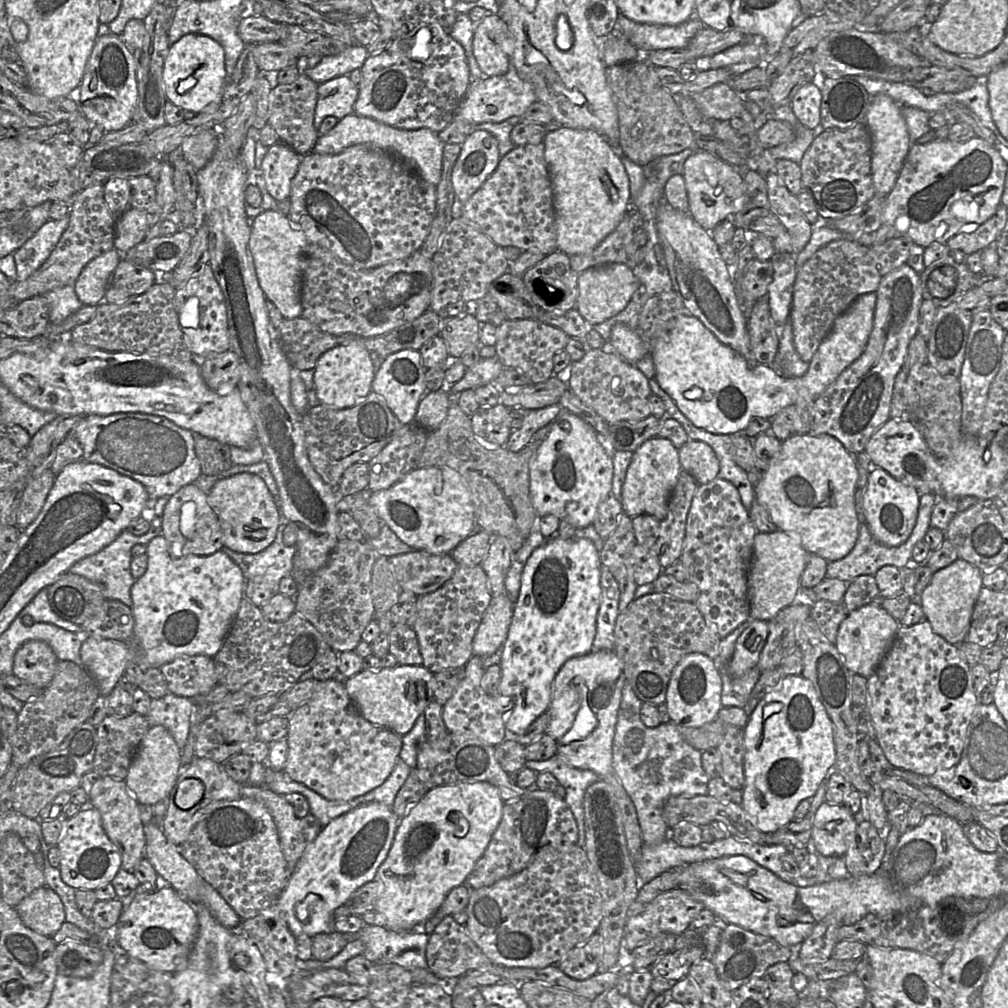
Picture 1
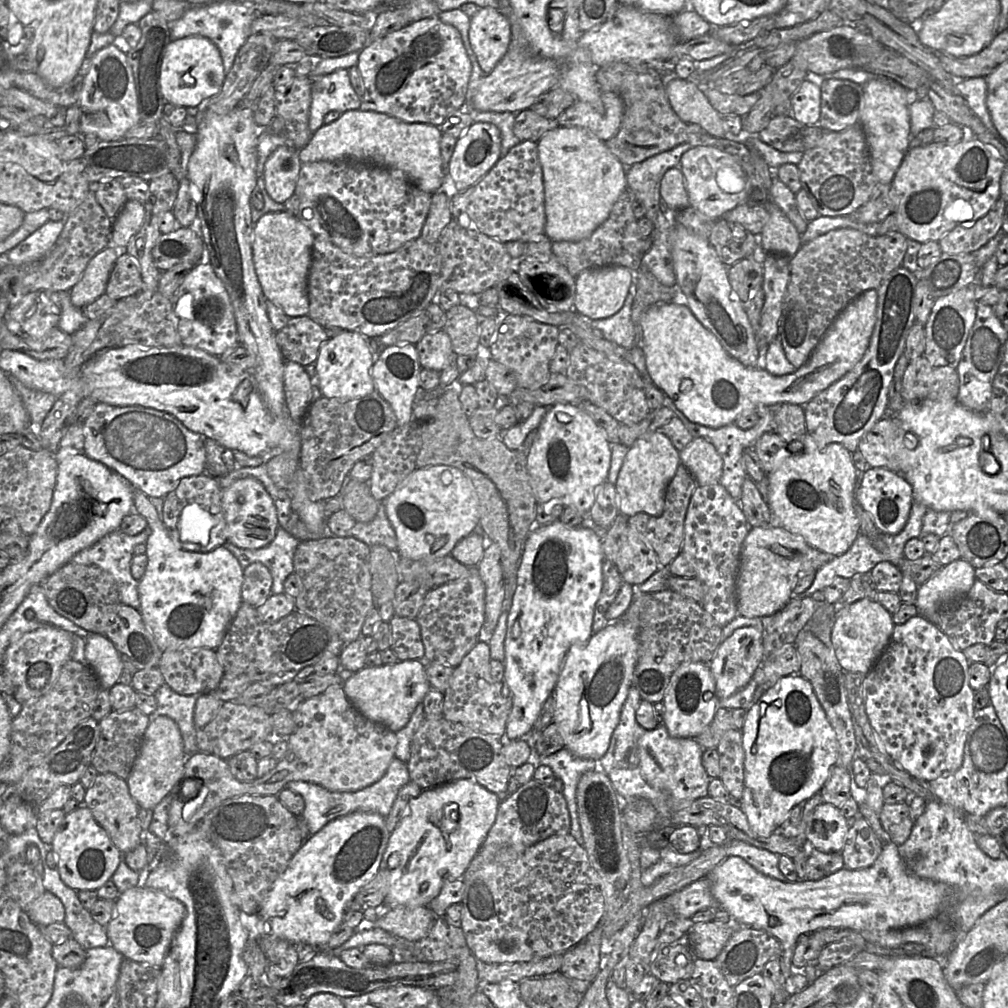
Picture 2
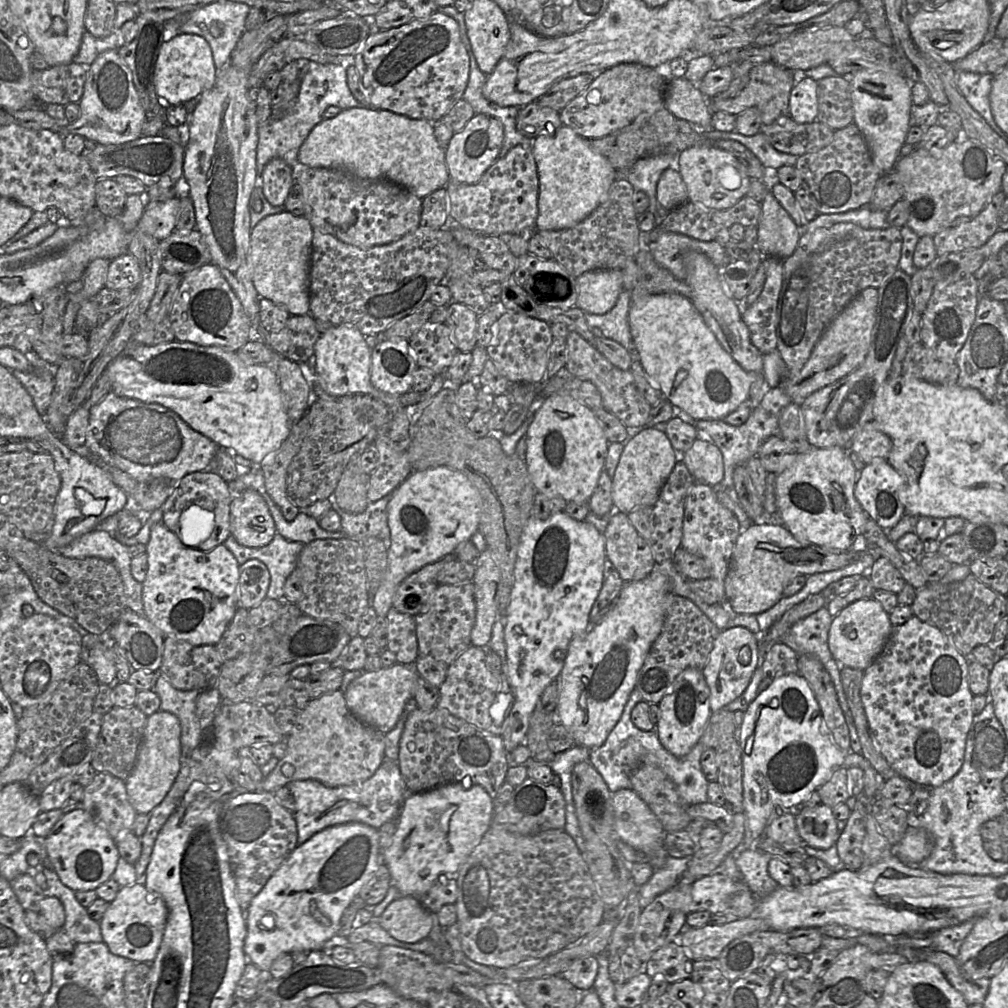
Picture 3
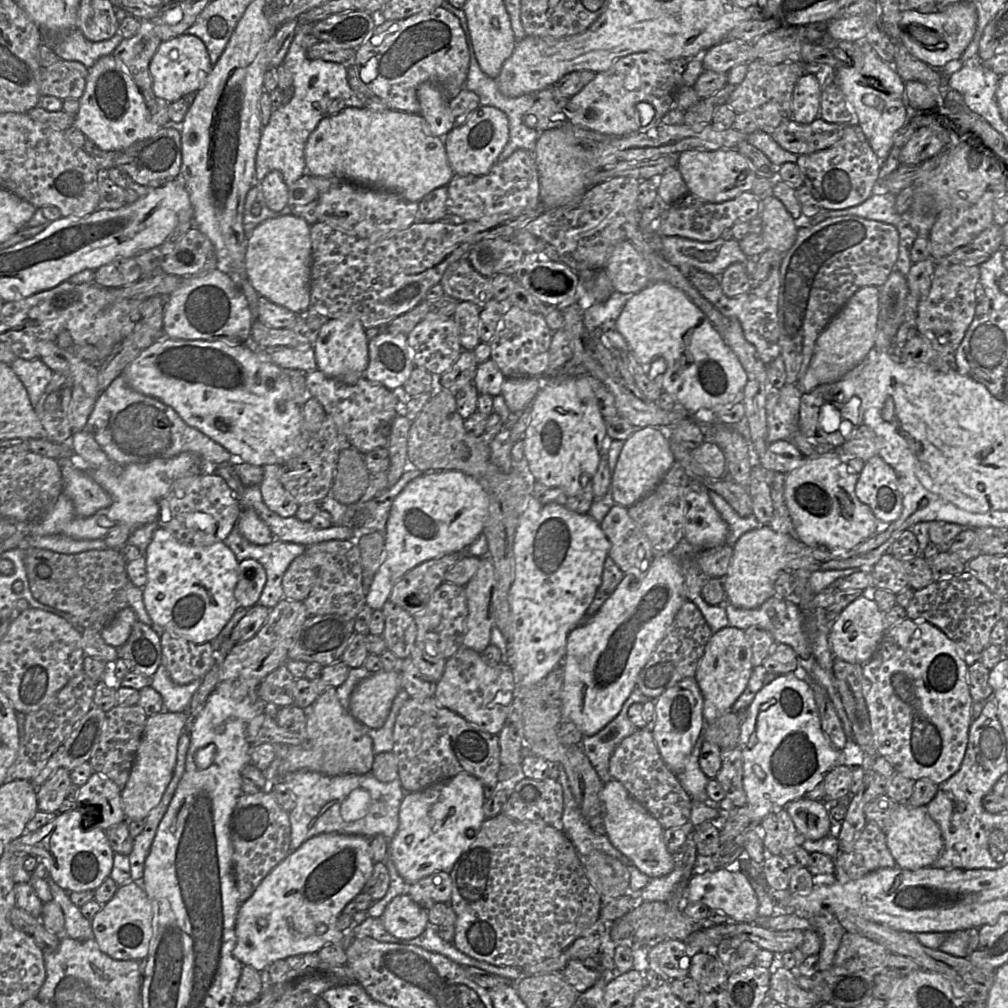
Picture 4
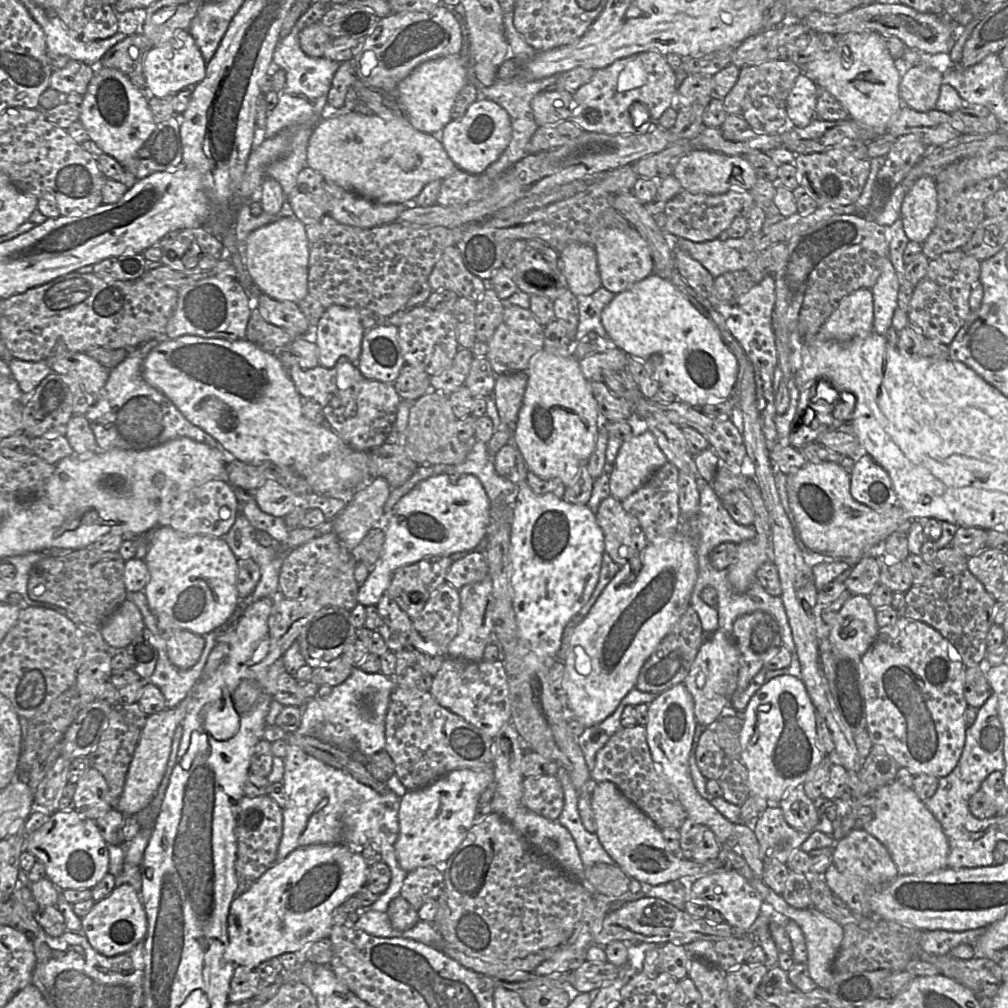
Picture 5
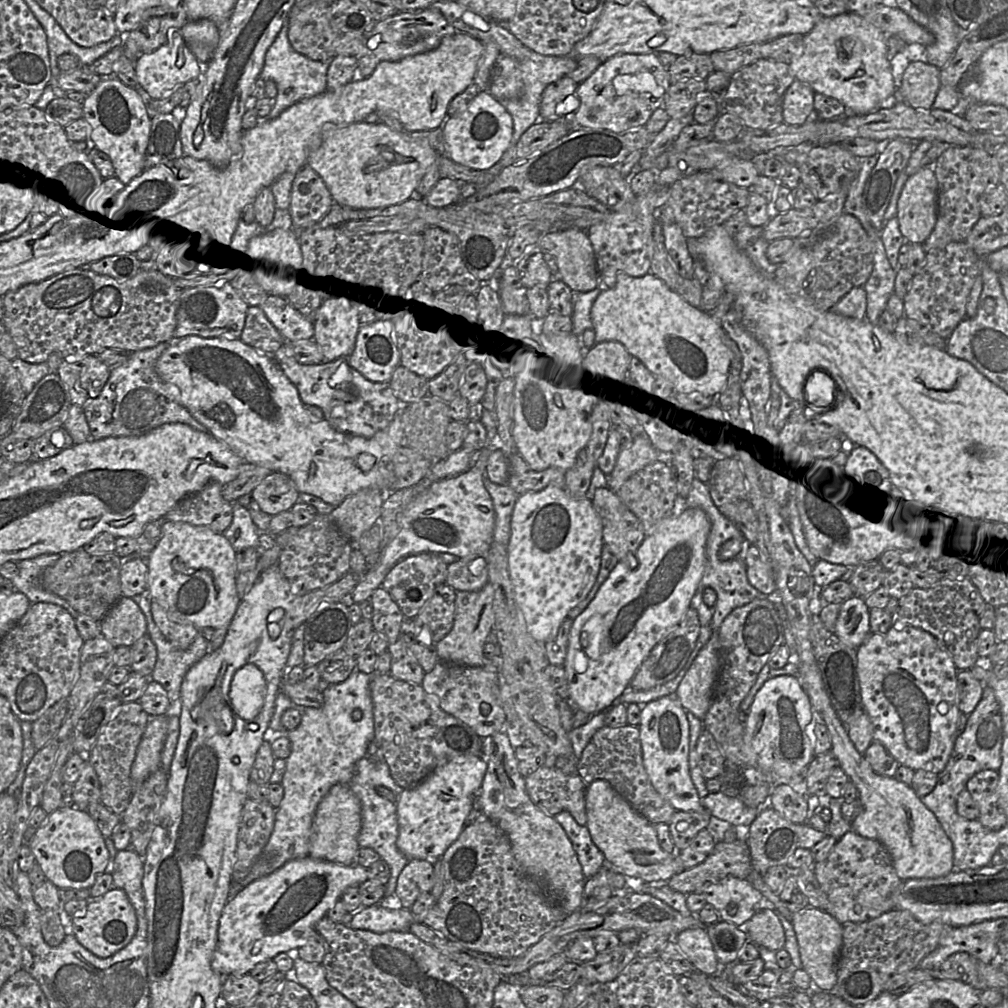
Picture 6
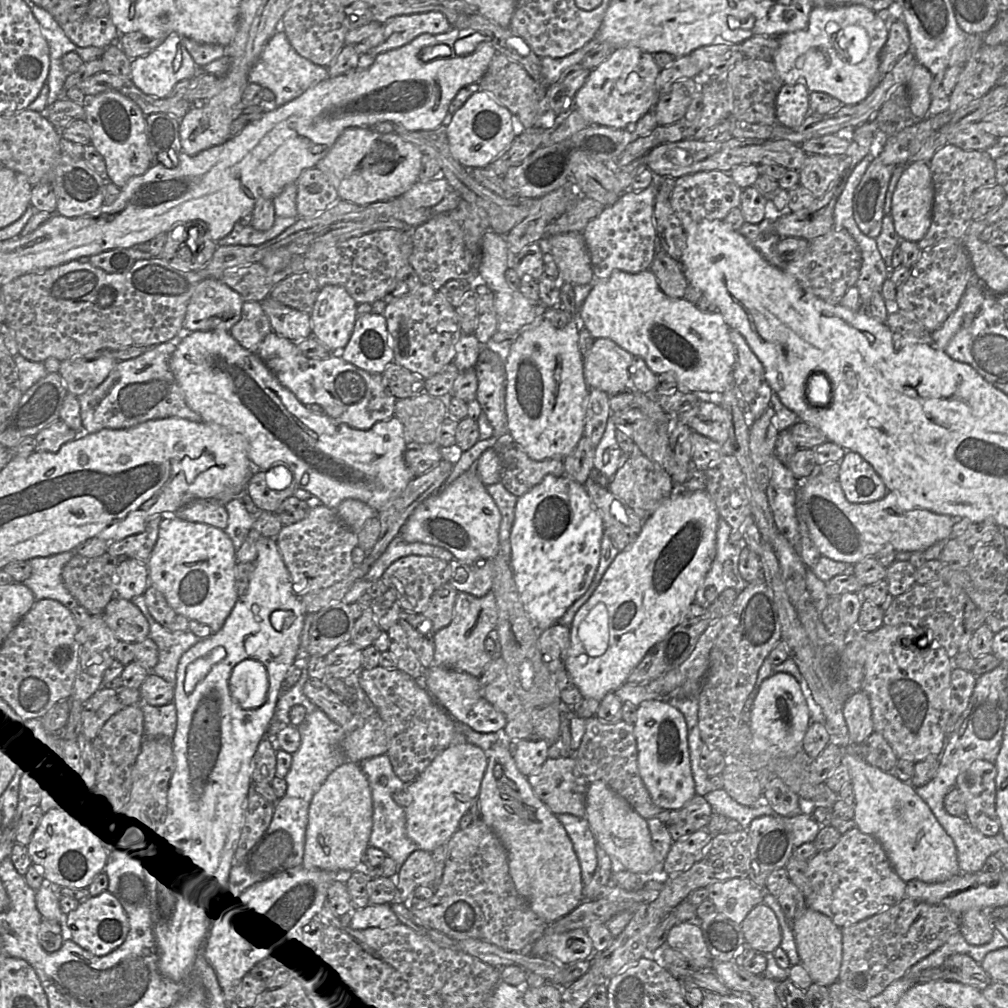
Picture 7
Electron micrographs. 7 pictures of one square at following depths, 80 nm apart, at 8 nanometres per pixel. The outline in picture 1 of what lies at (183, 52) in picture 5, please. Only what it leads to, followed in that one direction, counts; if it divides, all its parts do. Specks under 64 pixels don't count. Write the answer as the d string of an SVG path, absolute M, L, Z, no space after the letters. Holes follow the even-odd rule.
M186 34L169 46L162 79L167 100L184 111L198 114L211 103L220 105L227 84L224 48L209 36Z

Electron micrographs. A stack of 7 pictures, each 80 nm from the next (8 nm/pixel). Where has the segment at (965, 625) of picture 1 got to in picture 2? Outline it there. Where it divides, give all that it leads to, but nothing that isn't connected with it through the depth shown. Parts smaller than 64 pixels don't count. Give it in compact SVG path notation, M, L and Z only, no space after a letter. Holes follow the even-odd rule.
M962 558L941 567L918 587L916 607L919 615L928 620L944 603L966 595L976 581L975 569Z

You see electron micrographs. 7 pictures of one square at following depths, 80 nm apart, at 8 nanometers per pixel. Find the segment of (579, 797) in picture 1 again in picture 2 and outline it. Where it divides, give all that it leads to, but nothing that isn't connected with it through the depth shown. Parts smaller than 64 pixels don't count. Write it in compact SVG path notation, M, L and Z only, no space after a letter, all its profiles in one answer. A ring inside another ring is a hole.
M564 748L547 757L535 757L530 762L534 762L536 765L550 767L555 777L561 779L563 782L562 794L567 803L570 816L569 834L584 848L584 840L578 817L576 789L584 773L598 769L597 761L576 757L569 750Z

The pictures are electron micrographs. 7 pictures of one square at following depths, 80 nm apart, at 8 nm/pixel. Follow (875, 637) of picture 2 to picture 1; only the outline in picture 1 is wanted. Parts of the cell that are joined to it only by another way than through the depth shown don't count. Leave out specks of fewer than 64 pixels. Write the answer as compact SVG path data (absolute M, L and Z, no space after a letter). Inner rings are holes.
M868 604L849 612L839 626L834 646L851 673L868 679L885 658L899 628L900 622L887 613L881 605Z

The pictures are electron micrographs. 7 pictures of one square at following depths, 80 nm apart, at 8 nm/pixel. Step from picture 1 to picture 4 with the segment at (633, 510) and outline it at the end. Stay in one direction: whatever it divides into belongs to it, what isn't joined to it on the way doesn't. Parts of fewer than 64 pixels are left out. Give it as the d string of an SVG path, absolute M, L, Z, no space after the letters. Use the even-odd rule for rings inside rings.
M645 427L633 432L625 441L611 477L611 493L616 504L629 507L641 500L663 479L675 462L667 439L660 430Z

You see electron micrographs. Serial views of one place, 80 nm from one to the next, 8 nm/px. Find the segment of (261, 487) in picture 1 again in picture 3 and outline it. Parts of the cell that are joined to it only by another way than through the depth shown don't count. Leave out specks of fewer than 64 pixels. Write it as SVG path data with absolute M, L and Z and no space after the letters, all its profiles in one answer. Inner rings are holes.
M254 489L234 495L230 504L230 535L241 545L260 548L276 534L274 520L263 497Z

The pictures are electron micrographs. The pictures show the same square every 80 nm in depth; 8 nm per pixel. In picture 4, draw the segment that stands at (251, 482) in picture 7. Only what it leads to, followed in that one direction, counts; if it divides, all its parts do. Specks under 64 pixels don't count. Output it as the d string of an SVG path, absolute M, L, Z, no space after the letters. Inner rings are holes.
M268 464L263 466L264 477L259 484L264 504L281 517L295 516L298 504L292 496L284 489L279 480L278 464Z

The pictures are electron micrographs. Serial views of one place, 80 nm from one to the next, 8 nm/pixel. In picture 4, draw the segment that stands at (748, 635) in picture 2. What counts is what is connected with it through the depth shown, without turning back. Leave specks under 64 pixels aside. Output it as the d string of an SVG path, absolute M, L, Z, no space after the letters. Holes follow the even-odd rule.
M727 626L711 636L694 675L703 697L705 723L731 712L731 707L744 692L751 677L751 658L752 649L744 630Z

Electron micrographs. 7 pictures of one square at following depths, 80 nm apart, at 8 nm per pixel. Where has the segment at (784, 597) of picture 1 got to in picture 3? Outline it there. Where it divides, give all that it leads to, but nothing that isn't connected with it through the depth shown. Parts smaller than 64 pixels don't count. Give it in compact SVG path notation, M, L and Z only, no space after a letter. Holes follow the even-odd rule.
M753 524L737 537L724 580L726 602L735 614L758 615L783 597L784 587L797 576L835 571L857 560L854 551L801 544L781 525Z

